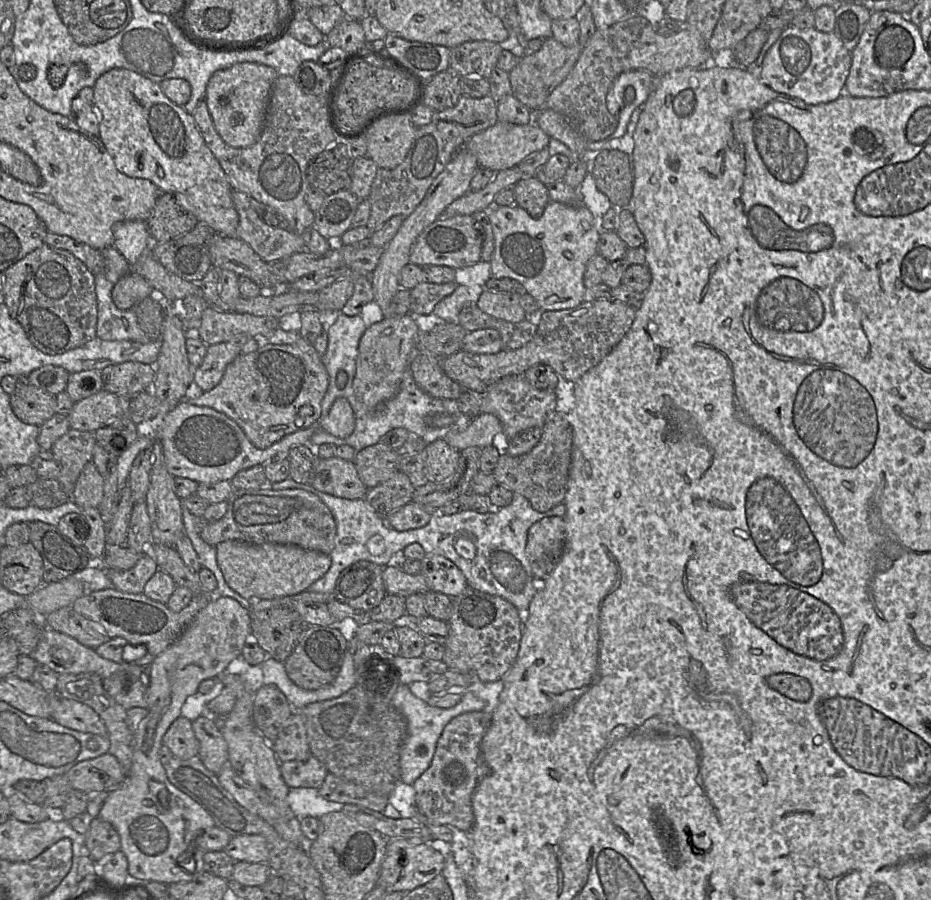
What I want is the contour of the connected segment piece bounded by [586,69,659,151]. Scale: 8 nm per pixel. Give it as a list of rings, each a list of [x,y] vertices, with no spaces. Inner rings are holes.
[[[644,69],[621,73],[613,82],[606,96],[608,111],[616,118],[616,130],[604,140],[587,141],[586,150],[596,151],[603,144],[622,137],[633,111],[642,107],[656,84],[656,77]]]

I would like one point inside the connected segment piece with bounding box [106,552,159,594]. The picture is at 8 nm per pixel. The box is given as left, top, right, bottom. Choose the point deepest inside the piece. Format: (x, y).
(133, 580)

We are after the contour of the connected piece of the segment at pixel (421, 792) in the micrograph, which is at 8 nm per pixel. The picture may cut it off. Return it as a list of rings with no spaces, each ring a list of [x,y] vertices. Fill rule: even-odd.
[[[470,711],[454,717],[444,727],[429,767],[413,783],[416,807],[431,822],[462,831],[470,831],[474,826],[473,794],[490,771],[482,755],[481,742],[491,719],[489,711]]]

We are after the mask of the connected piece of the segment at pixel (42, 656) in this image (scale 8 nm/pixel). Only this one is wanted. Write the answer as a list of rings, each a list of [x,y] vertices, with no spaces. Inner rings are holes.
[[[51,628],[44,629],[30,656],[59,674],[95,673],[104,679],[122,667],[100,657],[93,648]]]

